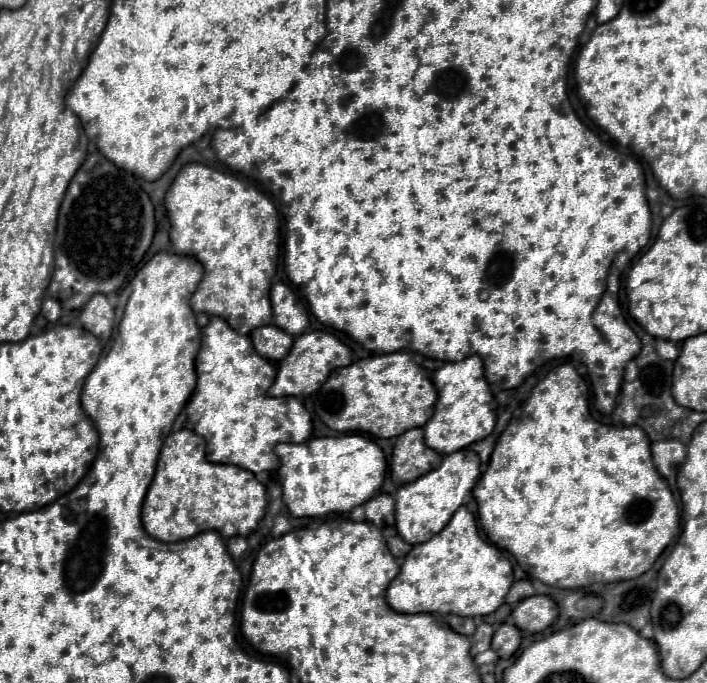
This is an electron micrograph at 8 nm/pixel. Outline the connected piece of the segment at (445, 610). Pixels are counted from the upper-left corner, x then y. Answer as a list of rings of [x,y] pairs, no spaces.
[[[461,506],[449,524],[429,542],[413,546],[401,572],[387,590],[387,604],[395,612],[487,616],[495,612],[513,584],[513,568],[505,554],[479,536],[475,516]]]

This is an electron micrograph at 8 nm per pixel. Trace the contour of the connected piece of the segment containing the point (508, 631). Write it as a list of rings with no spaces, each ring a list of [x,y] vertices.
[[[501,624],[495,634],[493,634],[493,642],[491,648],[501,656],[501,658],[511,658],[515,654],[515,650],[521,644],[521,632],[517,626],[513,624]]]

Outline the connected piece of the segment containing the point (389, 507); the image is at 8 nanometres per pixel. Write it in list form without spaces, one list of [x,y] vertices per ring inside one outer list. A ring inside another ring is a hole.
[[[377,494],[365,504],[367,522],[375,524],[377,528],[393,526],[395,524],[395,500],[391,494]]]

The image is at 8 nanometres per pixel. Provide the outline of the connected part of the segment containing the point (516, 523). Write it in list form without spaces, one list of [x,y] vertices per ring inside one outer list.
[[[561,364],[561,366],[553,368],[531,390],[531,396],[527,398],[527,402],[521,408],[521,416],[513,418],[507,424],[507,428],[503,430],[503,434],[499,436],[499,440],[493,448],[487,472],[481,476],[481,480],[473,488],[473,496],[475,496],[477,508],[479,508],[479,522],[481,522],[483,532],[487,534],[487,538],[493,544],[497,544],[499,548],[513,554],[515,560],[519,562],[519,566],[529,574],[531,580],[541,580],[543,584],[549,584],[555,588],[567,588],[567,590],[583,588],[583,586],[589,586],[595,582],[619,582],[619,580],[633,580],[633,578],[641,576],[643,572],[647,572],[653,566],[653,562],[659,558],[659,554],[669,546],[669,542],[679,532],[679,508],[673,500],[673,494],[671,494],[667,482],[659,476],[659,472],[653,466],[651,448],[649,448],[651,442],[649,442],[647,434],[637,426],[615,428],[615,426],[595,422],[587,410],[587,388],[589,388],[587,382],[577,374],[577,370],[571,364]]]

